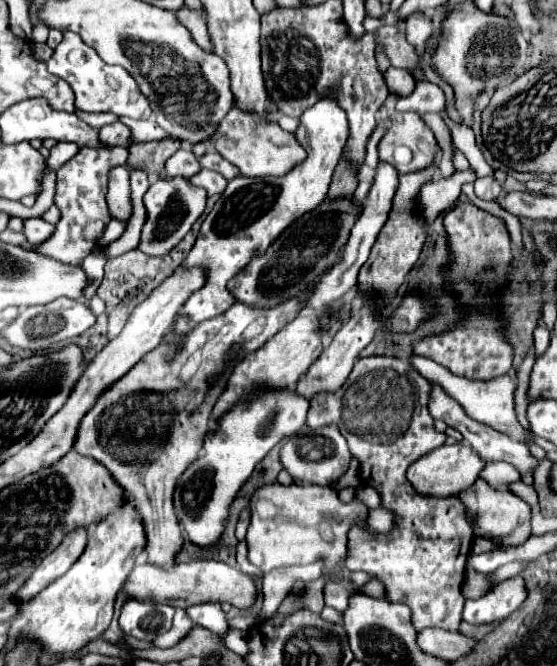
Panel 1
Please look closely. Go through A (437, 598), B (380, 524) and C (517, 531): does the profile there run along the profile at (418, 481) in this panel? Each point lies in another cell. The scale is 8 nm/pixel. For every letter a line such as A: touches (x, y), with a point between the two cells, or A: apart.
A: touches (414, 487)
B: apart
C: touches (467, 487)

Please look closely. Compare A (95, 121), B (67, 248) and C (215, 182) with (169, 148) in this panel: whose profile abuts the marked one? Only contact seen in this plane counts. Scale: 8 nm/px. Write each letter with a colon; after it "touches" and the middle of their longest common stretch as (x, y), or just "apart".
A: apart
B: touches (127, 156)
C: apart

